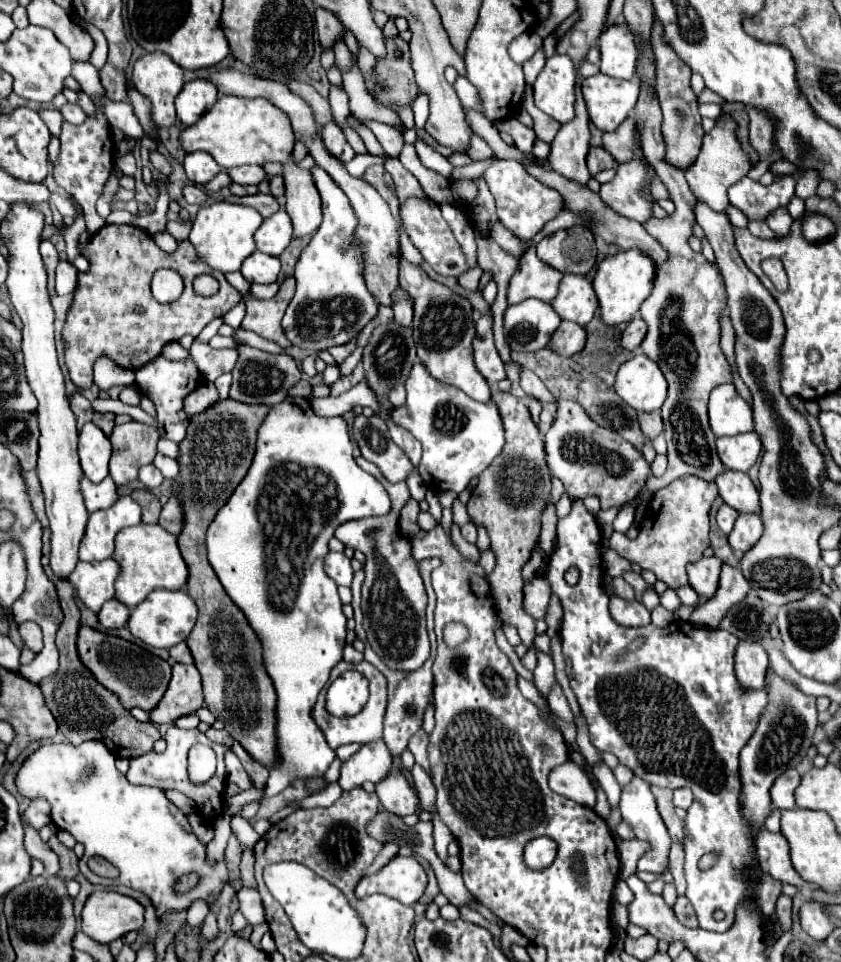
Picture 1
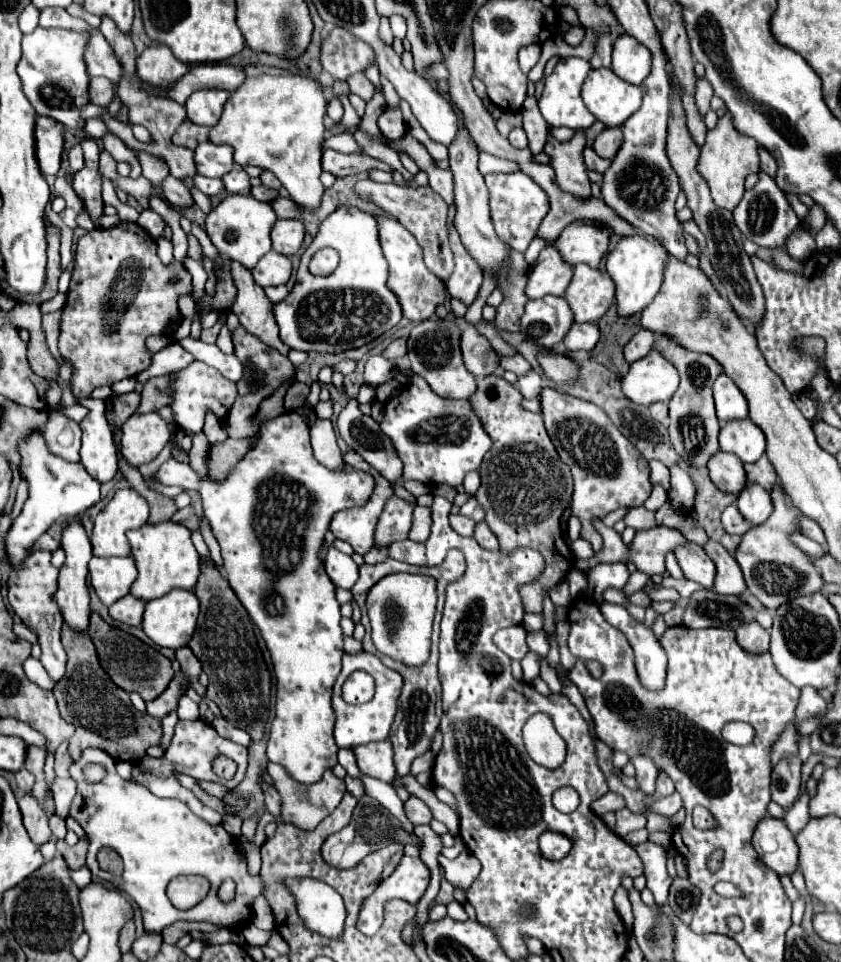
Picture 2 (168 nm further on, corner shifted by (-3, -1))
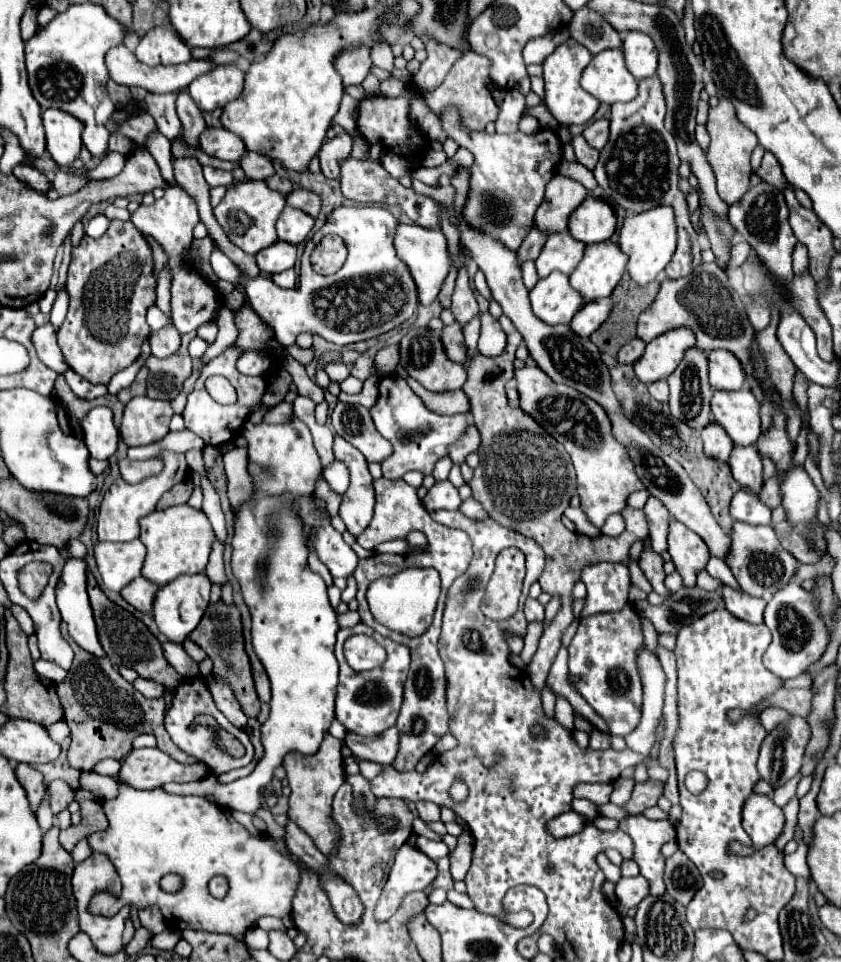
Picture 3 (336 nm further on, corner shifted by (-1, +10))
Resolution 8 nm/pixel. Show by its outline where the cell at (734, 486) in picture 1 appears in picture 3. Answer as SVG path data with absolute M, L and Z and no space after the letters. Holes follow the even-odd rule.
M709 424L707 428L703 428L701 440L703 440L705 456L713 456L715 460L729 462L729 456L733 452L735 444L733 444L733 440L729 440L727 432L719 424Z

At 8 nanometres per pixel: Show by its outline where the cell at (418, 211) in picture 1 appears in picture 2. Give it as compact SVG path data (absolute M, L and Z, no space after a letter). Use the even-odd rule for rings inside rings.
M363 179L363 181L357 181L353 185L353 191L361 199L377 205L387 215L395 217L401 225L405 225L415 235L415 239L419 241L419 245L423 249L425 265L429 267L429 271L439 275L439 279L443 279L443 281L449 279L449 275L453 271L453 255L451 255L451 249L449 249L449 233L447 233L447 227L445 227L445 223L447 223L447 203L431 187L411 189L411 187L397 187L393 183L377 183L377 181L371 181L371 179Z

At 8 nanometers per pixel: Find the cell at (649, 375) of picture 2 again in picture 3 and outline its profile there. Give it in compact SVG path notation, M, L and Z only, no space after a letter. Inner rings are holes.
M687 328L669 330L655 340L651 340L645 348L645 354L633 366L635 376L643 384L653 384L657 380L667 380L669 374L683 360L687 348L695 346L695 336Z

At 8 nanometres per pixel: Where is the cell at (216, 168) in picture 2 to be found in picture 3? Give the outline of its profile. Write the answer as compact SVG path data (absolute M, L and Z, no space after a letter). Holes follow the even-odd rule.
M207 128L199 136L199 148L219 160L239 160L245 152L243 140L225 128Z

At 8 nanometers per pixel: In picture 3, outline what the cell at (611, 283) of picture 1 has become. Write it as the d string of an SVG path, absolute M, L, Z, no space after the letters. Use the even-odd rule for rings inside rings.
M659 206L641 214L627 216L623 222L623 228L619 232L619 248L629 256L627 262L627 272L633 282L639 286L645 286L657 278L671 260L675 252L675 218L673 218L673 208L669 206Z

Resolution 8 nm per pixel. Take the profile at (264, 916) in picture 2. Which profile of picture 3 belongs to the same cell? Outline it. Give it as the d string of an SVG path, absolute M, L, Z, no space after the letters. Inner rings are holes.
M263 916L263 918L259 918L257 926L263 928L263 930L267 930L267 932L269 932L269 930L285 930L283 922L281 922L279 918L271 918L271 916Z

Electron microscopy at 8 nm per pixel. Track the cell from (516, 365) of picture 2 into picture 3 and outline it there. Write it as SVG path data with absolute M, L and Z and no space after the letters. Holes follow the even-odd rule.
M487 312L481 314L481 338L479 338L479 352L483 356L499 356L507 346L507 336L501 330L499 322Z

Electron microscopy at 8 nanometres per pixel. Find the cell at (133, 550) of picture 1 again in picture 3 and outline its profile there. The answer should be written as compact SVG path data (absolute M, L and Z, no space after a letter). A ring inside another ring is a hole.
M187 504L155 510L139 520L139 528L139 540L147 546L147 558L141 568L141 576L153 584L165 586L181 574L199 574L205 570L213 542L213 528L201 510L195 510Z

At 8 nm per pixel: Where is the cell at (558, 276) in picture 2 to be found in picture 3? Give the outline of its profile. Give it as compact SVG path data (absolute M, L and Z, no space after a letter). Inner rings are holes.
M555 232L547 238L545 246L541 248L539 258L535 260L535 268L539 278L549 276L553 270L559 270L563 274L571 274L579 260L583 258L583 248L579 240L573 240L569 232Z

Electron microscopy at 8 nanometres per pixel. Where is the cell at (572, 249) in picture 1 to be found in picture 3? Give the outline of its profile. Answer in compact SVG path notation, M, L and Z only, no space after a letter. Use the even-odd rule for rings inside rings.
M587 196L585 202L569 218L569 234L583 244L597 244L615 232L615 212L605 200Z

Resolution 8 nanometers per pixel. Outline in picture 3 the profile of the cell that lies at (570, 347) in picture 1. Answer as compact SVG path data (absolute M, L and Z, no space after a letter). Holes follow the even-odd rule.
M597 300L593 304L583 304L583 308L573 316L571 320L571 330L577 332L581 338L589 338L609 316L613 308L611 300Z

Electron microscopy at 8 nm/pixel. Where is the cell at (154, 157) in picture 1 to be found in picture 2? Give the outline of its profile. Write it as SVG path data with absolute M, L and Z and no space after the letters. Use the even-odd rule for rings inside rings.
M187 177L184 183L190 190L193 199L195 199L195 205L197 205L197 207L199 207L203 213L211 213L211 209L213 209L213 203L211 203L211 199L209 199L207 195L199 193L198 189L195 189L195 186L193 185L193 178Z

